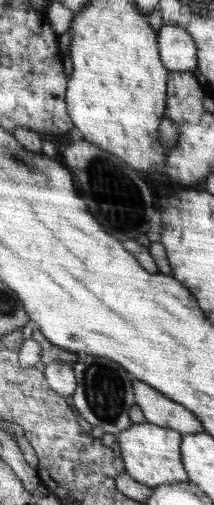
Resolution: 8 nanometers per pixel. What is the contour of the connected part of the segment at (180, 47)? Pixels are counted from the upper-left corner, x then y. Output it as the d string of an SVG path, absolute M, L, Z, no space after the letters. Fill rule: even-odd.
M165 24L157 32L160 59L167 70L191 71L198 68L197 45L192 36L176 24Z

